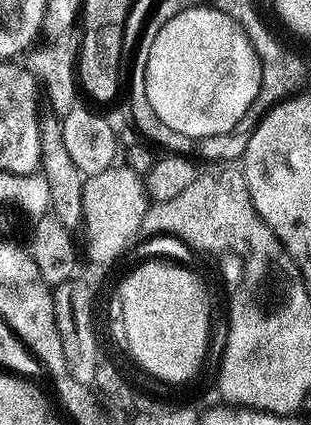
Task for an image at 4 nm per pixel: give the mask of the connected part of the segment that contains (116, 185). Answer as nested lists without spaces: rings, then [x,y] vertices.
[[[115,164],[101,174],[92,175],[83,184],[83,227],[88,234],[88,250],[94,263],[112,264],[140,236],[142,218],[150,203],[147,183],[141,173],[134,171],[127,164]]]

